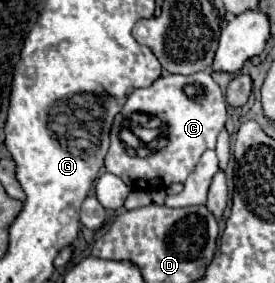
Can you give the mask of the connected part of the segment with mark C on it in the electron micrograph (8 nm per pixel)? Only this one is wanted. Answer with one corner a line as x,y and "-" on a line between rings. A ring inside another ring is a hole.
197,72
189,76
169,74
157,78
147,88
133,90
121,114
149,114
149,124
155,124
155,120
159,120
159,136
155,140
161,138
161,152
157,148
157,142
151,142
141,144
147,150
145,156
135,156
135,150
119,138
119,128
113,128
111,146
105,156
107,172
119,176
133,190
167,188
173,182
185,182
185,178
193,172
195,164
199,162
201,154
209,148
215,148
217,136
225,128
227,102
221,88
209,72
-
185,86
191,88
191,92
187,90
185,94

